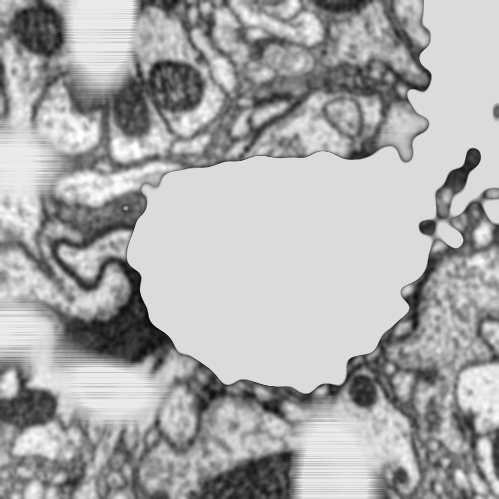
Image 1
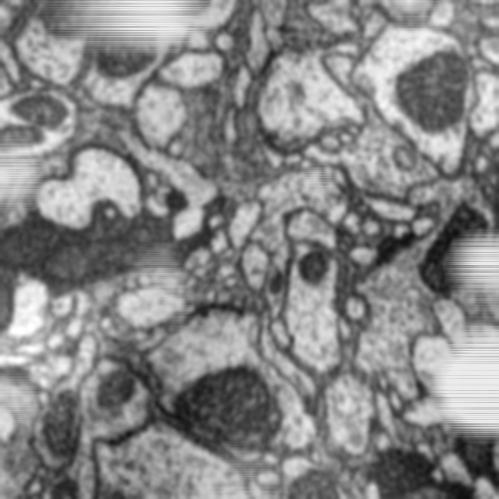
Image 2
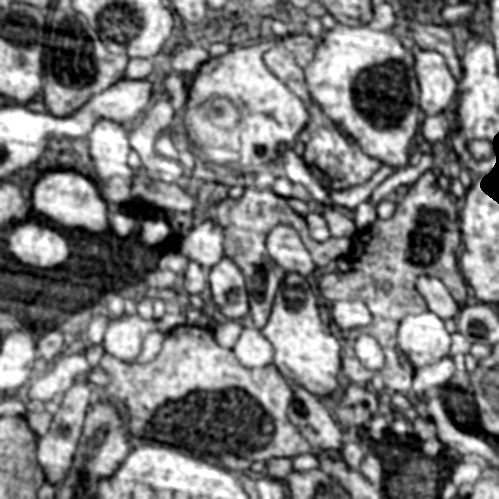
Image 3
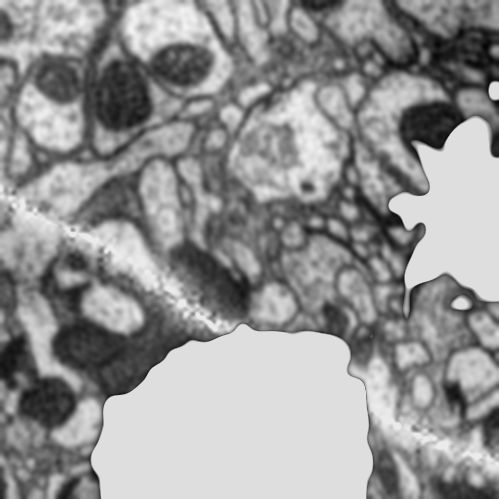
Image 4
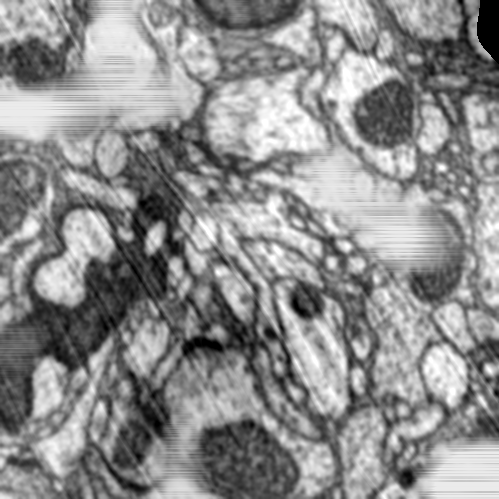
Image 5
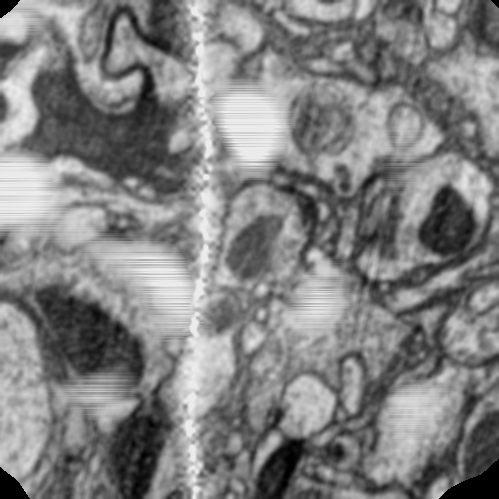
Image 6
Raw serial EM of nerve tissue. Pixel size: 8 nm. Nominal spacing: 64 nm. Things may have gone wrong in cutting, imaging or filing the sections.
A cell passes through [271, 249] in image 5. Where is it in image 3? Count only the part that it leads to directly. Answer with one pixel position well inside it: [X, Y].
[285, 246]

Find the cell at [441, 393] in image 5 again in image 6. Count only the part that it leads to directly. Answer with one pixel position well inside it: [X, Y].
[310, 404]

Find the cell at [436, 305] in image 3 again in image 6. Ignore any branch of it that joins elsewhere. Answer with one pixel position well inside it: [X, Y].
[352, 394]

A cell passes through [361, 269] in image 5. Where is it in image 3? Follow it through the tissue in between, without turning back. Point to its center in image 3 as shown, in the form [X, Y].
[340, 226]

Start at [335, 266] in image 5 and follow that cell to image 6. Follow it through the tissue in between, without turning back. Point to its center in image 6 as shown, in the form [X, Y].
[321, 263]

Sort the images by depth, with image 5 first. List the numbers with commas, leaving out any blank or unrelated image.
5, 2, 3, 4, 1, 6

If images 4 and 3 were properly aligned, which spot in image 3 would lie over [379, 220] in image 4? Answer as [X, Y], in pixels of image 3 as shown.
[324, 181]

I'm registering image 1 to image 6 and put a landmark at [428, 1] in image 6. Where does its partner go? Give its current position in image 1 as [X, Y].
[271, 22]

